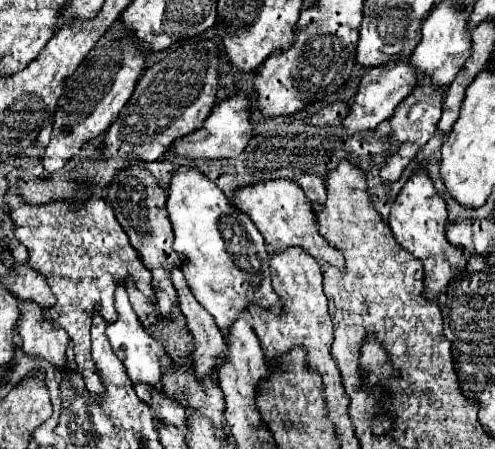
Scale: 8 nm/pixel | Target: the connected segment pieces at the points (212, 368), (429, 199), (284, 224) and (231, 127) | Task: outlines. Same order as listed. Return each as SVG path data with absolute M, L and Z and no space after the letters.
M182 270L172 272L172 282L176 286L182 314L186 316L186 326L190 334L194 336L194 372L204 382L204 376L216 378L216 366L226 356L226 346L220 330L216 330L216 322L212 322L210 314L196 302L192 290L188 290L188 284L184 282Z
M424 170L416 172L400 190L396 202L392 204L392 212L388 218L388 226L392 228L392 234L396 242L408 250L412 256L422 260L424 264L424 296L430 300L436 300L440 294L446 292L448 284L452 278L466 266L464 254L456 250L446 240L446 222L448 222L448 212L442 196L434 190L432 180L424 174Z
M264 182L260 186L248 186L240 188L234 194L234 206L248 214L248 218L256 224L256 228L262 232L266 244L268 244L268 254L278 254L286 248L298 246L306 250L318 264L322 266L334 266L338 270L344 270L344 258L340 252L328 242L318 232L316 226L316 216L312 210L312 204L308 204L304 192L296 182Z
M236 94L232 98L228 98L226 102L220 102L214 106L214 110L210 112L210 116L204 120L202 128L178 138L172 148L168 150L168 158L174 156L182 156L188 160L202 160L202 158L236 158L246 146L248 140L252 136L252 124L250 124L250 112L246 110L248 98L244 94Z

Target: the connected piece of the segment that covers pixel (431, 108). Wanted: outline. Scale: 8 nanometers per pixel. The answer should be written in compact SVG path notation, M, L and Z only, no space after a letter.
M416 84L416 88L412 90L412 94L396 108L394 116L390 118L392 130L388 134L390 158L388 158L386 166L380 168L382 182L396 182L400 178L402 170L408 166L408 162L416 156L416 152L434 136L436 124L438 124L440 114L442 114L442 104L440 104L442 96L444 94L428 94L428 90L424 90L424 86Z

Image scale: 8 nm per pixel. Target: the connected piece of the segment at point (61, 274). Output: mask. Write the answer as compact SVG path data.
M16 172L8 176L8 184L10 190L6 194L6 202L10 206L10 218L16 226L14 236L20 244L28 248L28 256L30 256L28 264L36 272L46 276L48 286L58 300L58 304L44 314L46 318L50 318L52 322L56 322L60 328L68 332L74 344L74 356L76 356L74 360L84 378L84 384L92 396L102 400L105 388L95 362L90 354L82 354L82 350L78 350L82 348L80 344L82 336L76 334L78 328L76 312L86 312L92 316L94 310L98 308L100 316L108 324L112 324L112 320L118 318L114 308L114 290L118 284L126 284L126 278L130 276L134 286L148 296L148 300L154 306L154 316L158 316L150 274L140 262L136 250L132 250L126 232L122 230L122 226L114 216L112 206L100 194L96 194L96 198L88 202L88 206L80 206L80 208L74 208L74 204L70 202L52 202L52 206L28 206L16 194L16 184L18 184Z

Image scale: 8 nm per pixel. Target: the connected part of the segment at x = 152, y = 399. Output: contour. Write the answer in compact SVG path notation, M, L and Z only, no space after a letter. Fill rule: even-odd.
M134 386L134 390L136 390L138 398L152 408L152 418L156 424L176 426L180 432L184 432L184 428L188 428L186 412L182 410L180 404L170 400L164 392L156 394L156 390L154 392L146 390L146 386Z

